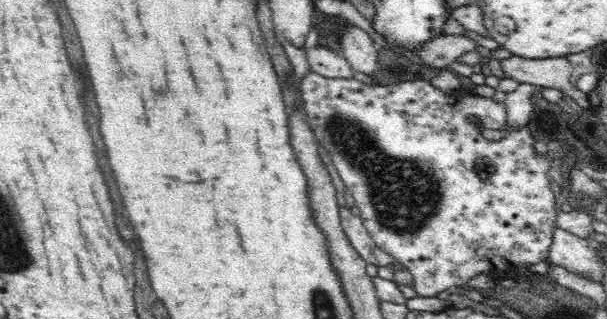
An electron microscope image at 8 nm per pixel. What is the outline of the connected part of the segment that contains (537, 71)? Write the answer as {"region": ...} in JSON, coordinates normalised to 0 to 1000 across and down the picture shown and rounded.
{"region":[[[843,169],[839,185],[822,194],[832,241],[848,248],[855,260],[886,266],[890,279],[924,282],[960,339],[969,323],[967,295],[949,276],[941,201],[929,176],[909,185],[862,185]]]}

